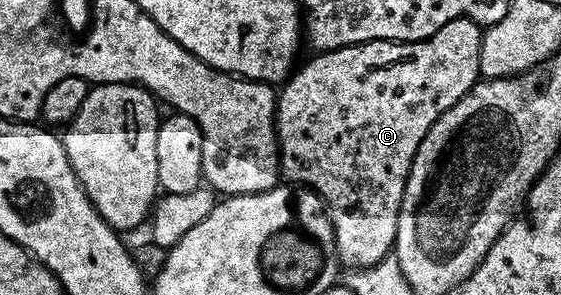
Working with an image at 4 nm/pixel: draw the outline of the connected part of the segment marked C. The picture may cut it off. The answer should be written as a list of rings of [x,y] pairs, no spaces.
[[[459,17],[434,31],[434,35],[424,41],[366,41],[362,45],[347,45],[341,49],[329,49],[327,53],[316,53],[306,65],[301,64],[283,82],[276,99],[276,141],[280,151],[280,172],[285,182],[313,189],[324,201],[324,208],[332,220],[336,256],[341,266],[348,265],[349,270],[365,269],[393,252],[398,231],[398,211],[402,207],[402,195],[406,191],[406,179],[410,175],[414,155],[422,139],[426,139],[426,131],[434,127],[434,123],[447,109],[462,100],[481,76],[481,36],[481,26],[468,17]]]

